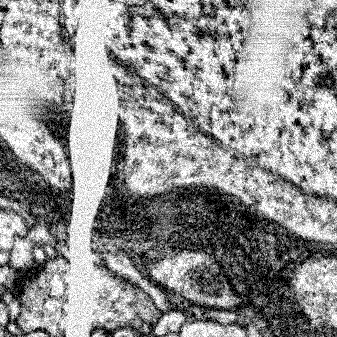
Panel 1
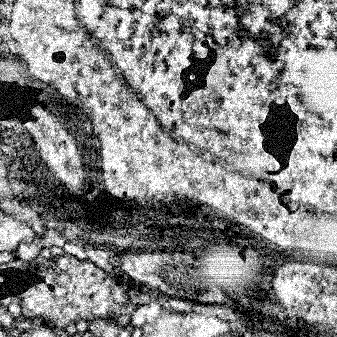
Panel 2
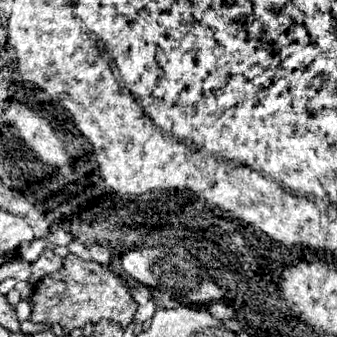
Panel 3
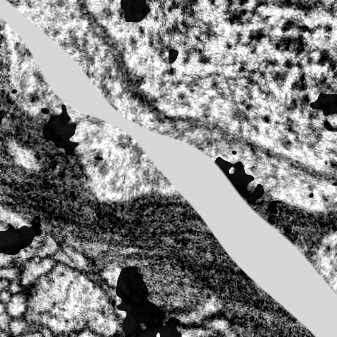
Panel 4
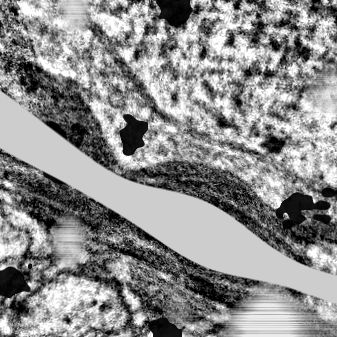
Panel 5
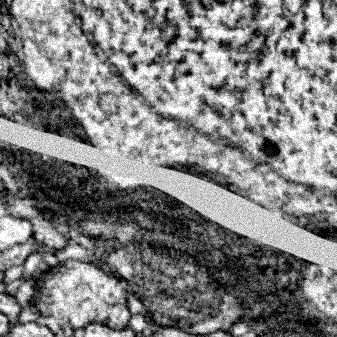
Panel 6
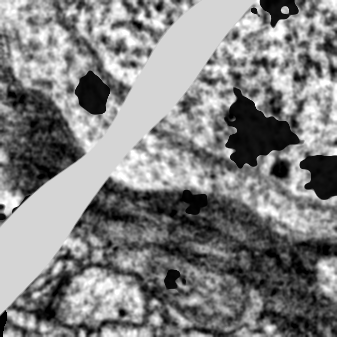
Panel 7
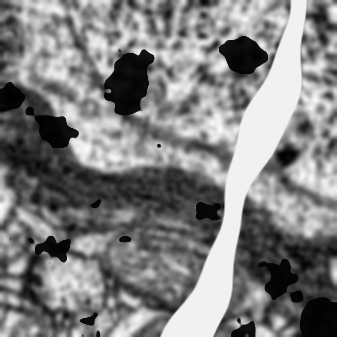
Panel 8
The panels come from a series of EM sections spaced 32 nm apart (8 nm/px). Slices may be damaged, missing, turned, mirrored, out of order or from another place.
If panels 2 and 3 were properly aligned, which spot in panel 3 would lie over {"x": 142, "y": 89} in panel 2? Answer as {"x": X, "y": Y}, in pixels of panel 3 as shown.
{"x": 139, "y": 87}

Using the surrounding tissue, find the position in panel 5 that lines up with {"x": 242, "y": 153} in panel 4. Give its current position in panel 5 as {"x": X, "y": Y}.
{"x": 229, "y": 157}

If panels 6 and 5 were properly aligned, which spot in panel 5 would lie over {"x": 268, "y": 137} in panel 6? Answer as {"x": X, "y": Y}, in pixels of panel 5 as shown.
{"x": 271, "y": 132}

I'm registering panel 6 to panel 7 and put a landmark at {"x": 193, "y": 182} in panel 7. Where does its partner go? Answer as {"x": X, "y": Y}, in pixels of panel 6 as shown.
{"x": 170, "y": 151}

